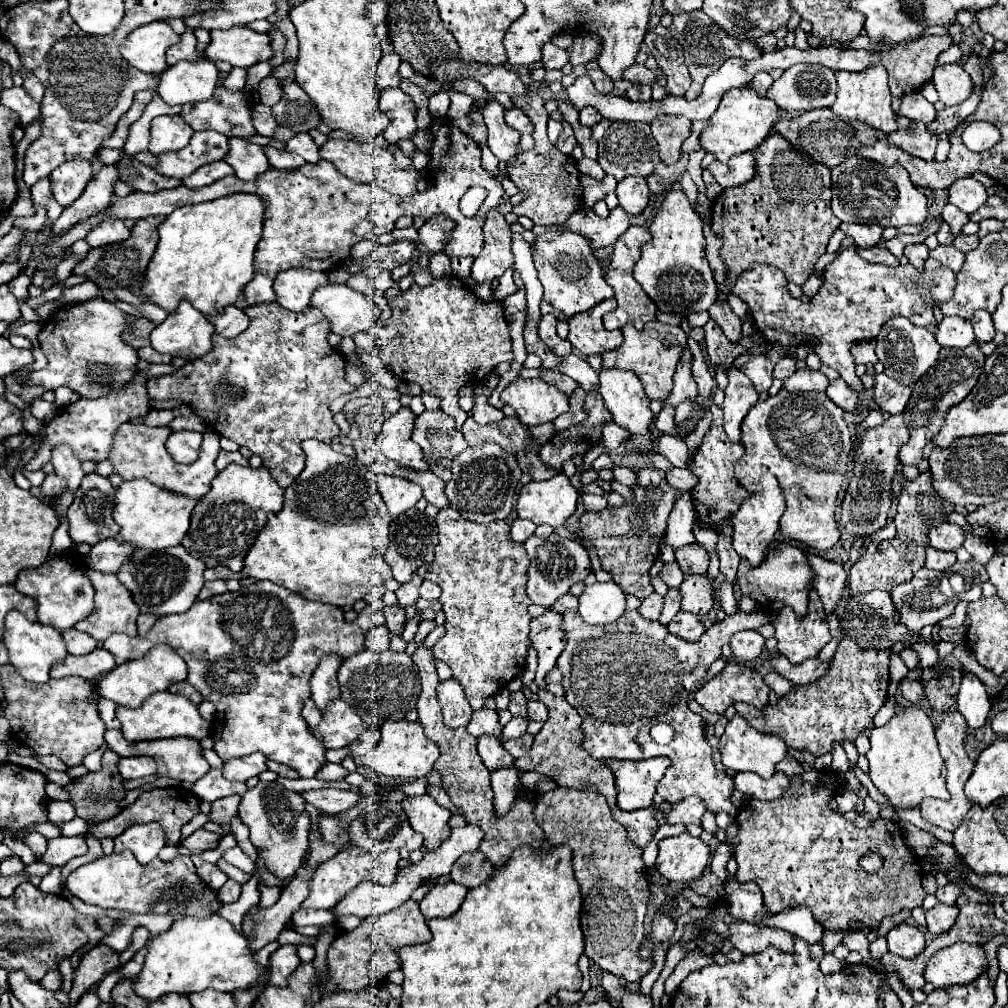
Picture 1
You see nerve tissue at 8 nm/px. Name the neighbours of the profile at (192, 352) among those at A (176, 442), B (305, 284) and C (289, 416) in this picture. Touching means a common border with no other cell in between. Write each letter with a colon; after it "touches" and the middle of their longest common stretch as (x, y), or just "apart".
A: apart
B: apart
C: touches (207, 352)

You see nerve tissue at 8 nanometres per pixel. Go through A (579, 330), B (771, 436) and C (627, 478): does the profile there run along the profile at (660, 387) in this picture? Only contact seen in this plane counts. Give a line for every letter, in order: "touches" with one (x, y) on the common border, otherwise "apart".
A: touches (618, 345)
B: apart
C: apart

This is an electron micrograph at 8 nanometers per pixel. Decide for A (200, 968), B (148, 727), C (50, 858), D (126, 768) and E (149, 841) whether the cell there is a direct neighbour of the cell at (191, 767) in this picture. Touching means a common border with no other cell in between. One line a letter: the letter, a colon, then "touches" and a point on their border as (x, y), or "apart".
A: apart
B: touches (156, 739)
C: apart
D: touches (141, 756)
E: apart

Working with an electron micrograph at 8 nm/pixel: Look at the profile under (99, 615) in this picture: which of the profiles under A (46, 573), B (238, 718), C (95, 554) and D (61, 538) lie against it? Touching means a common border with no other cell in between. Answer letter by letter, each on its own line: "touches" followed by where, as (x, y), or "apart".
A: touches (94, 597)
B: touches (121, 633)
C: touches (101, 571)
D: apart

